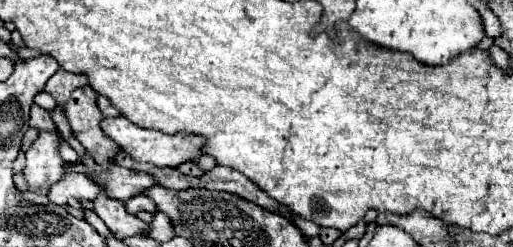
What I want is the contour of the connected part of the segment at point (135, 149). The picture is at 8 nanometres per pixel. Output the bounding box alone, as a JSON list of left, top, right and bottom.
[102,116,206,166]

